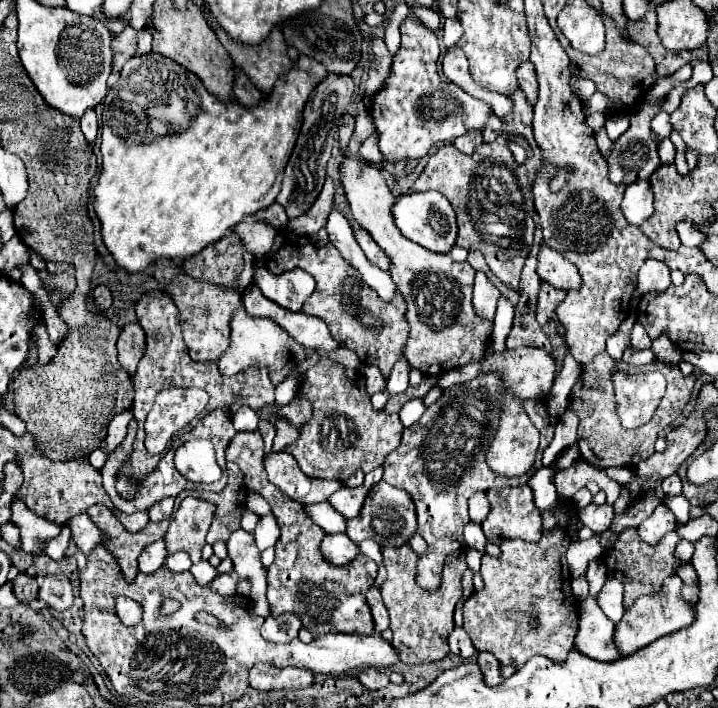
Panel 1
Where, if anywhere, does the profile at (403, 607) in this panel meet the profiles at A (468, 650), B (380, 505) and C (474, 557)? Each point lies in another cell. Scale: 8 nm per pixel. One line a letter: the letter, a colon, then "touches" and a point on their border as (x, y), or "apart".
A: touches (448, 638)
B: touches (395, 546)
C: touches (465, 558)

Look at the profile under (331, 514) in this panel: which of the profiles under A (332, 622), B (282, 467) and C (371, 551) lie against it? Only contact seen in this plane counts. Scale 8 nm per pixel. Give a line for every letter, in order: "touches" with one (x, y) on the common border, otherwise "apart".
A: touches (314, 521)
B: touches (317, 503)
C: apart

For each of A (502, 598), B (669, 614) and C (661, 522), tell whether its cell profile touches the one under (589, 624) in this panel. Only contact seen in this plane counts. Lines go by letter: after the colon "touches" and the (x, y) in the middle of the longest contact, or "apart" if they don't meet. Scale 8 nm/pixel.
A: touches (577, 625)
B: touches (615, 642)
C: apart

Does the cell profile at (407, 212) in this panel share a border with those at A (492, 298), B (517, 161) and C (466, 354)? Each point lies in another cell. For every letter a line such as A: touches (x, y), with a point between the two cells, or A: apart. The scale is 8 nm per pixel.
A: apart
B: touches (450, 205)
C: touches (407, 237)

